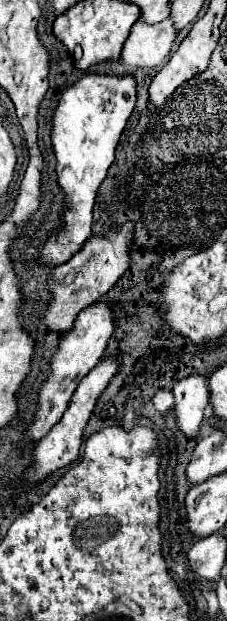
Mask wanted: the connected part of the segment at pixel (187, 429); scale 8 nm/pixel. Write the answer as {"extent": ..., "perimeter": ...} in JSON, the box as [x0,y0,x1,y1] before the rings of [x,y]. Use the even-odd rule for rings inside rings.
{"extent":[173,374,207,440],"perimeter":[[[191,374],[173,386],[175,424],[189,440],[193,440],[199,432],[203,410],[207,406],[207,390],[207,376],[199,374]]]}

